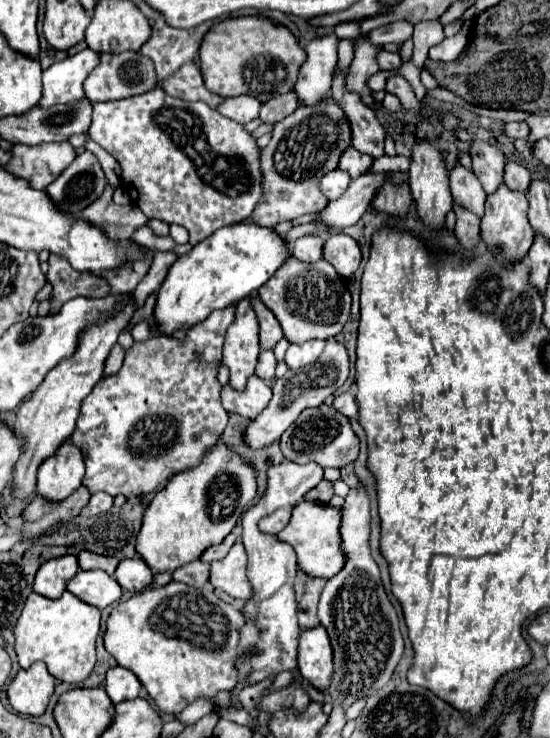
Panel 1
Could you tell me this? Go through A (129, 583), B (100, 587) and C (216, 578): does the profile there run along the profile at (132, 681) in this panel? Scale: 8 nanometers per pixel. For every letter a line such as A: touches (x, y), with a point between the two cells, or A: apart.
A: apart
B: apart
C: apart

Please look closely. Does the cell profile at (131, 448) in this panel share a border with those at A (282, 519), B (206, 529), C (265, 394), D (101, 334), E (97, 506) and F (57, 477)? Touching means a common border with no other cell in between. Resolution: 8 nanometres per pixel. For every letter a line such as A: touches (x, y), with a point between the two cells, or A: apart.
A: apart
B: touches (189, 468)
C: touches (221, 401)
D: touches (80, 408)
E: touches (103, 491)
F: touches (82, 459)

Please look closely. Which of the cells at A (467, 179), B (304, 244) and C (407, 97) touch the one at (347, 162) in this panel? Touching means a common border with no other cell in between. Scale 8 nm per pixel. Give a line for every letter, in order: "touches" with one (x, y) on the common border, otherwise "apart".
A: apart
B: apart
C: apart

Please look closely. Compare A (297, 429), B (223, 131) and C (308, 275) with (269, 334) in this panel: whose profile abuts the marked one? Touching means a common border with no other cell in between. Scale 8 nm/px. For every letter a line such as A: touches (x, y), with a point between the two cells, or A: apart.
A: apart
B: apart
C: touches (272, 313)

